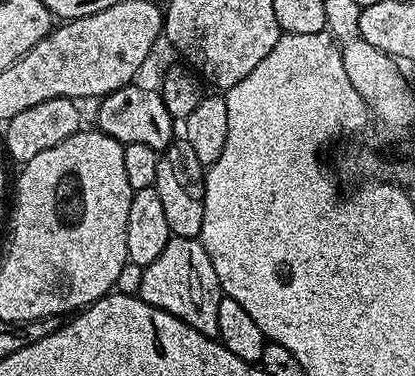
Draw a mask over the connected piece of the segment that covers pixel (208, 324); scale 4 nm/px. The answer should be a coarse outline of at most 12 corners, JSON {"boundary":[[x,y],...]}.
{"boundary":[[170,237],[139,298],[216,336],[223,292],[200,238]]}

